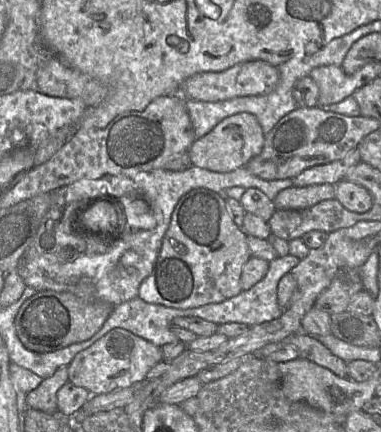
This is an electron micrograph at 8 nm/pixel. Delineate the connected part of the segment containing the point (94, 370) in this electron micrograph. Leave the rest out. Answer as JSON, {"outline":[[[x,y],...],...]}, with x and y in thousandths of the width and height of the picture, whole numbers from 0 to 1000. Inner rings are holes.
{"outline":[[[302,759],[255,787],[236,803],[210,813],[197,822],[176,847],[178,882],[197,894],[220,896],[239,914],[286,910],[299,903],[341,896],[383,877],[388,859],[412,840],[428,836],[423,803],[388,787],[323,762]]]}

